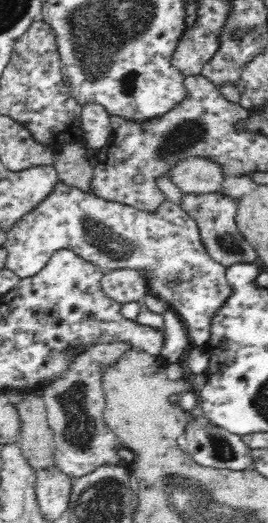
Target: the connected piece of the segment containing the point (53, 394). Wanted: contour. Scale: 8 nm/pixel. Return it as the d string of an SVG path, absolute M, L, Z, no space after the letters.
M126 342L96 344L78 354L68 369L53 379L44 394L47 422L55 437L54 463L62 473L70 477L82 477L106 464L120 464L122 459L116 452L119 442L116 434L104 421L105 396L101 387L101 371L114 363L119 356L130 352Z

